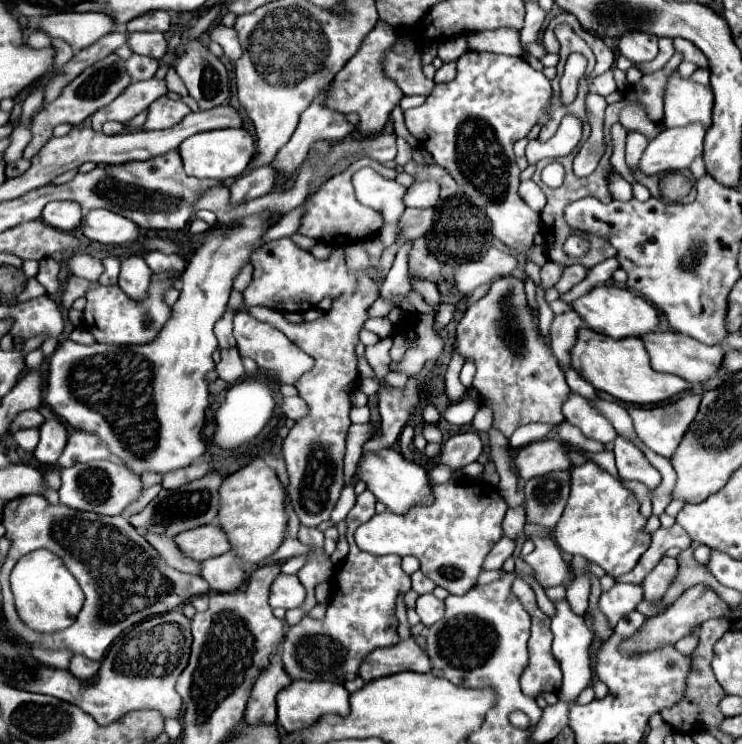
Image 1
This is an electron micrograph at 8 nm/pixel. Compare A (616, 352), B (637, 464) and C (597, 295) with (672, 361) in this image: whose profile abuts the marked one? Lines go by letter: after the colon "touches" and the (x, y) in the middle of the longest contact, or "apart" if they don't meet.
A: touches (662, 371)
B: apart
C: touches (648, 332)

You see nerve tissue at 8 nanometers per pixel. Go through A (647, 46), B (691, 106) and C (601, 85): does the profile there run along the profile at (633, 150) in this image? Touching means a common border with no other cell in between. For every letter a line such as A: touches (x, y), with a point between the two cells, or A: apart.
A: apart
B: apart
C: apart

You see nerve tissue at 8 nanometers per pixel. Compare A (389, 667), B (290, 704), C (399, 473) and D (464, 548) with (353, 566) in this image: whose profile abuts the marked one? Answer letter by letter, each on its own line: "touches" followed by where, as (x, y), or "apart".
A: touches (372, 652)
B: touches (319, 680)
C: touches (372, 493)
D: touches (368, 551)

